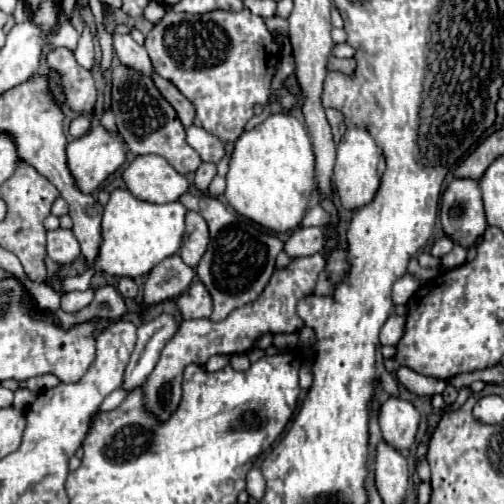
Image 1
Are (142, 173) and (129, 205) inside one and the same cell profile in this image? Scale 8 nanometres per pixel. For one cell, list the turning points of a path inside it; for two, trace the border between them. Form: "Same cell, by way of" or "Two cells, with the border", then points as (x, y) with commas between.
Two cells, with the border (126, 188), (128, 188), (138, 199), (142, 199), (142, 201), (149, 201), (150, 203), (160, 205), (166, 203), (179, 202)

